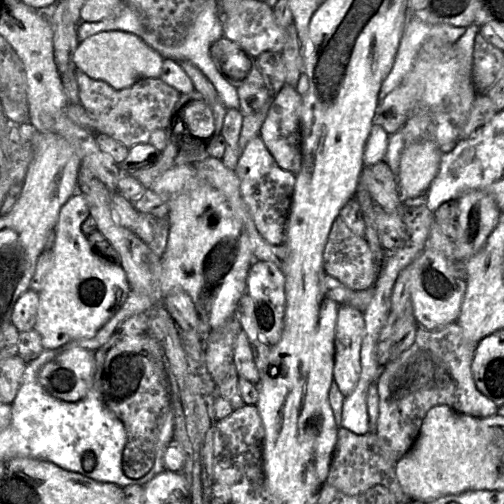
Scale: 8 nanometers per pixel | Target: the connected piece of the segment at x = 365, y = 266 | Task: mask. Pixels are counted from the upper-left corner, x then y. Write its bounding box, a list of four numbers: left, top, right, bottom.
[323,218,377,291]

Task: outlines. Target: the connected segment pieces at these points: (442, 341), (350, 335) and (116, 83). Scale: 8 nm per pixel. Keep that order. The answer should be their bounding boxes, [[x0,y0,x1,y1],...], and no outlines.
[[376,322,498,461],[333,304,364,396],[73,31,164,89]]

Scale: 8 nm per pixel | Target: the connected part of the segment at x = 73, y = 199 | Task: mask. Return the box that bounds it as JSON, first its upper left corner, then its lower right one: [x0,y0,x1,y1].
[34,192,131,349]

